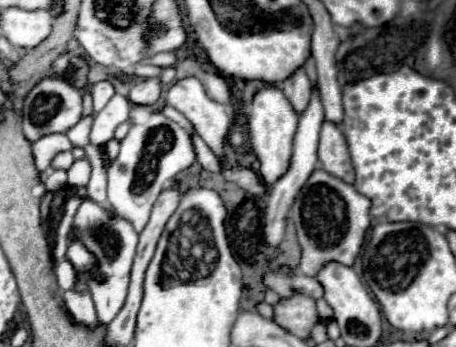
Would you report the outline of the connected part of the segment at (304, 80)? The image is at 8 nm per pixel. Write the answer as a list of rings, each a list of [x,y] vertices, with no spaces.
[[[300,66],[292,76],[282,80],[280,88],[286,92],[286,98],[290,100],[290,104],[294,104],[296,112],[302,112],[302,108],[306,108],[306,100],[310,100],[312,84],[306,76],[304,66]]]

